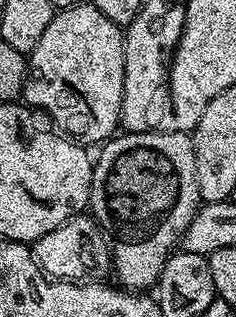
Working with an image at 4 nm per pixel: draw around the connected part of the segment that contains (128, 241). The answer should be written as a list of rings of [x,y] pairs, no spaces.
[[[125,131],[104,142],[100,146],[100,149],[101,154],[96,154],[93,162],[93,178],[91,179],[88,208],[91,210],[93,220],[98,224],[100,232],[107,238],[108,248],[109,245],[113,248],[113,269],[117,272],[116,284],[129,291],[152,290],[156,286],[161,269],[165,266],[165,261],[168,259],[169,254],[178,248],[180,239],[185,234],[185,228],[189,226],[191,219],[195,216],[199,206],[202,204],[199,187],[197,186],[192,136],[189,133],[166,133],[164,131],[155,133],[130,133]]]

